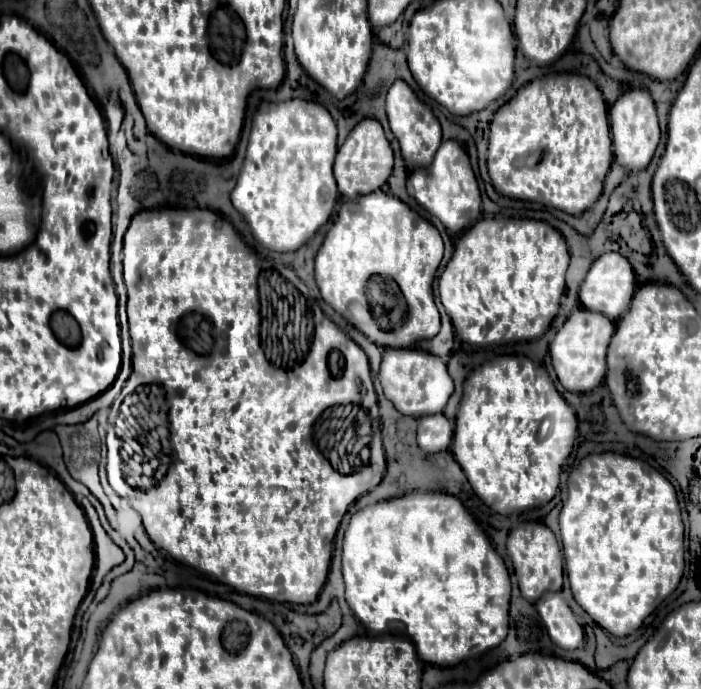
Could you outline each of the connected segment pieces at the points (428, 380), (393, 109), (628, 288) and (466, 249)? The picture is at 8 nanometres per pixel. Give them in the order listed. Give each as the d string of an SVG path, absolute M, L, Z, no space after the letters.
M386 348L380 366L380 384L386 398L394 402L396 410L414 418L442 412L450 394L454 392L454 384L448 376L444 360L416 348Z
M398 80L388 90L388 96L386 96L386 114L388 114L388 120L390 120L392 132L394 132L394 136L400 142L402 156L408 162L408 166L410 168L428 166L432 162L438 146L440 146L440 140L442 140L440 122L432 114L432 108L428 104L424 104L416 96L416 92L404 80Z
M606 252L592 262L592 266L580 286L580 302L588 310L600 312L600 314L608 316L610 320L618 320L620 314L624 314L630 306L634 286L636 286L636 276L634 276L630 262L618 252Z
M492 216L478 220L460 236L452 258L438 280L440 300L452 318L458 338L484 346L492 342L518 342L542 336L548 330L552 318L558 314L568 260L570 256L562 234L548 222L530 218L504 220Z

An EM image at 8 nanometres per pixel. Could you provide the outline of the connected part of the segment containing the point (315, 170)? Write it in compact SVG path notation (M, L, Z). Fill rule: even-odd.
M308 100L260 102L252 120L246 158L230 196L256 242L274 252L294 252L328 222L338 200L332 174L334 156L336 124L324 106Z

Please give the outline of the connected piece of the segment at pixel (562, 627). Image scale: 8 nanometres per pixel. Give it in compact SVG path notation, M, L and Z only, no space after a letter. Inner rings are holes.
M548 592L536 602L536 610L552 638L560 648L574 650L584 640L584 630L578 624L570 606L560 598L558 592Z

